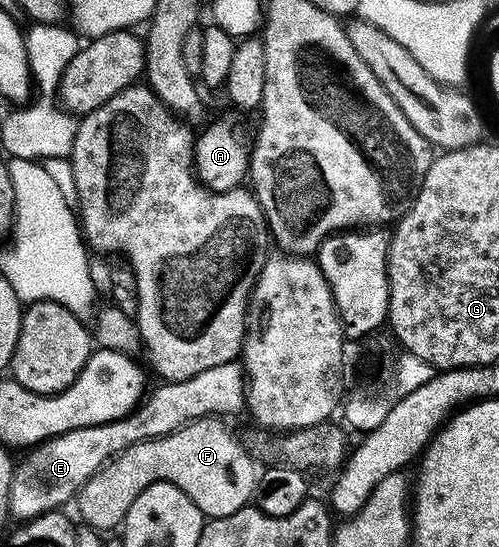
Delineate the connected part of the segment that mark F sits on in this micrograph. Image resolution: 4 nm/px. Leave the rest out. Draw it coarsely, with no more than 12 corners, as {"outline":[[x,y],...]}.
{"outline":[[217,415],[133,445],[75,498],[118,528],[156,481],[209,519],[244,509],[255,462]]}

